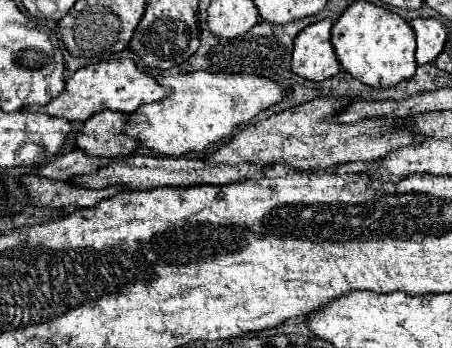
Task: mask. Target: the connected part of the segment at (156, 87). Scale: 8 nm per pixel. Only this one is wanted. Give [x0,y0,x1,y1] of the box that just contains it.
[24,60,168,122]

